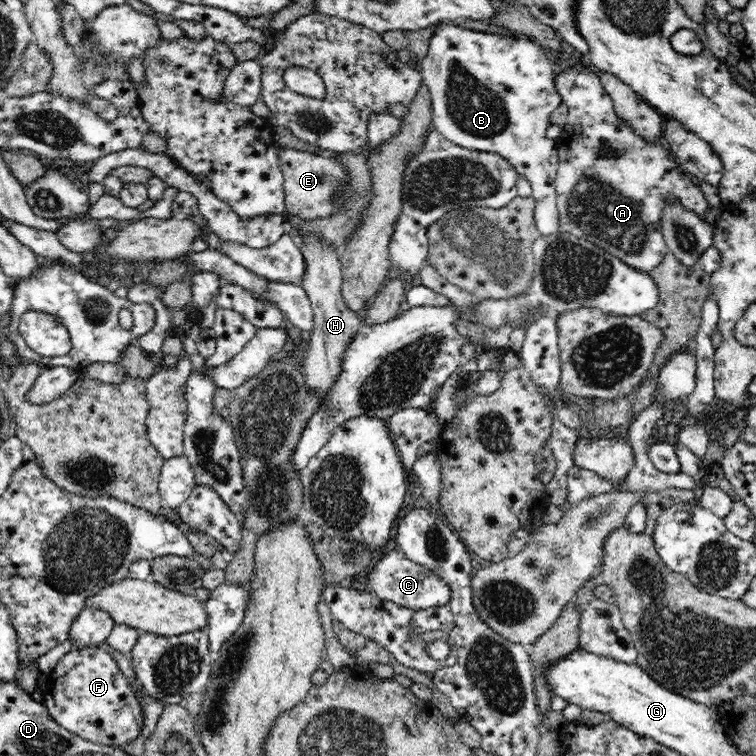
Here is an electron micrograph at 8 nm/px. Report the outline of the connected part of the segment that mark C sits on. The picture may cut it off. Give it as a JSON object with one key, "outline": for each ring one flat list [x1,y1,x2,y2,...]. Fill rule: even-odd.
{"outline":[[392,549,373,569,368,570,364,588,380,600,395,602,398,606,416,612,425,608,441,607,452,596,449,584,430,569,411,561,402,552]]}

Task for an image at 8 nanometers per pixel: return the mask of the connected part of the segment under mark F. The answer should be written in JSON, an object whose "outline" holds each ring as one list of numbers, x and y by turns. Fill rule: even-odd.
{"outline":[[102,647,72,648,58,661,49,673,48,680,50,686,43,691,42,704,48,708,50,717,66,731,94,744,118,746,122,744,121,748,141,735,143,708,140,706,140,701,136,698,136,693,118,667,116,660]]}

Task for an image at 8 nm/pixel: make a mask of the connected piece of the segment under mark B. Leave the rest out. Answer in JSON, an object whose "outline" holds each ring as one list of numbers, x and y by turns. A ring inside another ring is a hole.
{"outline":[[440,21,430,38,427,55,416,62,430,94,432,128,459,147,502,156,518,174,525,176,530,181,531,196,535,200,534,221,543,236,559,233,555,190,559,158,555,141,546,137,546,128,550,125,551,112,563,104,556,87,556,65,546,52,547,49,534,39,520,33,513,37,479,33,464,29,456,22]]}

